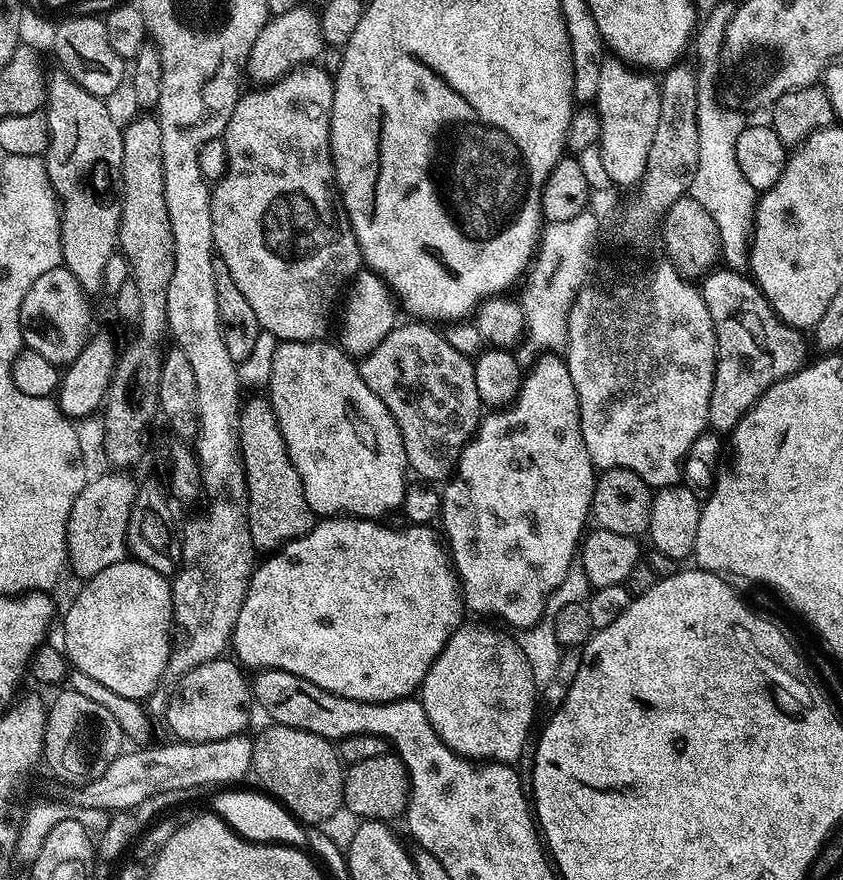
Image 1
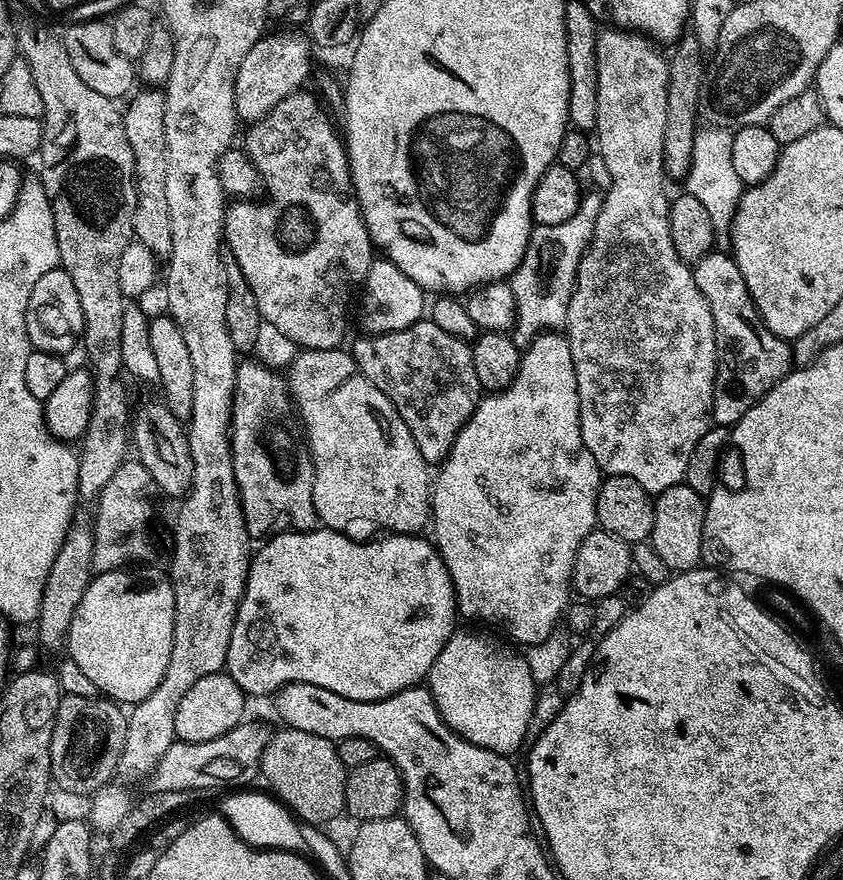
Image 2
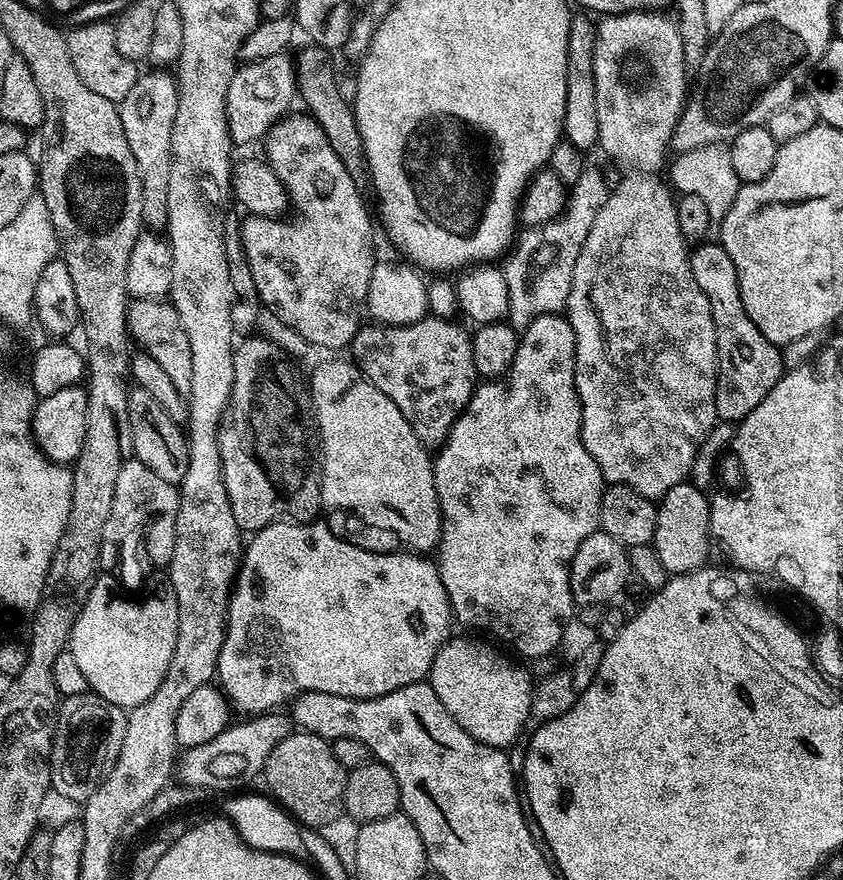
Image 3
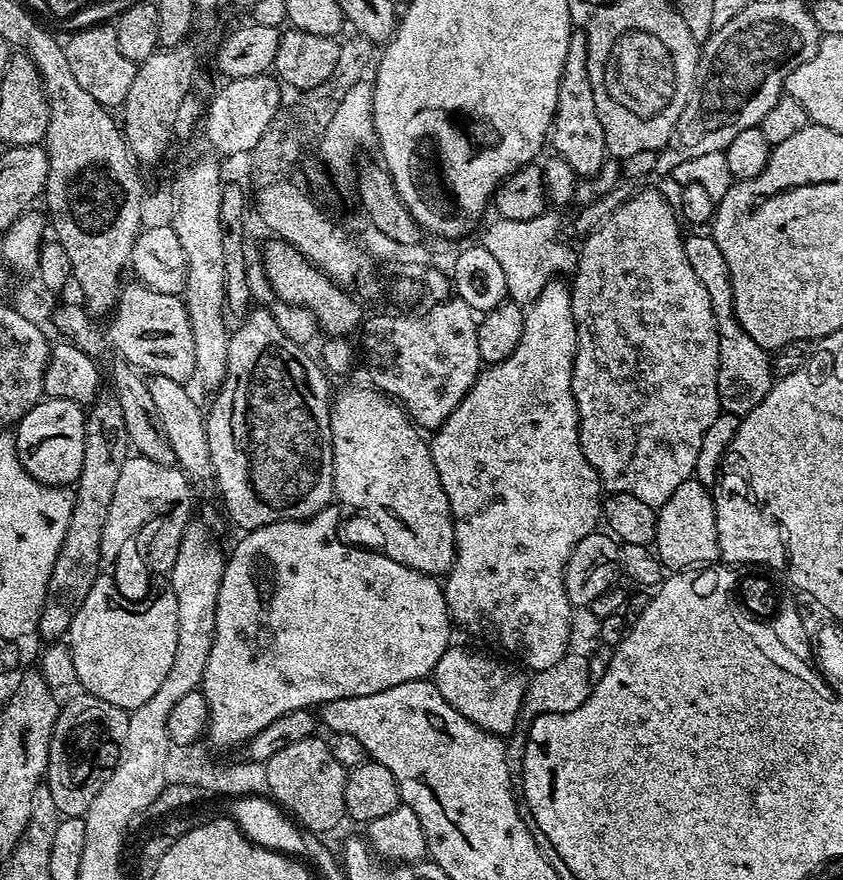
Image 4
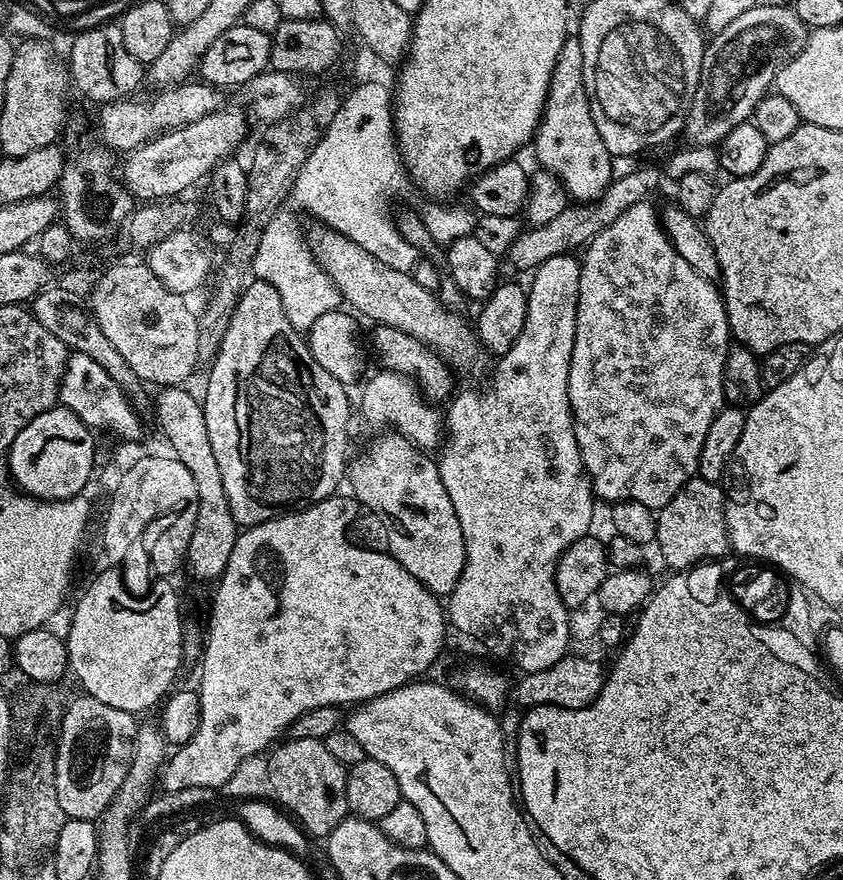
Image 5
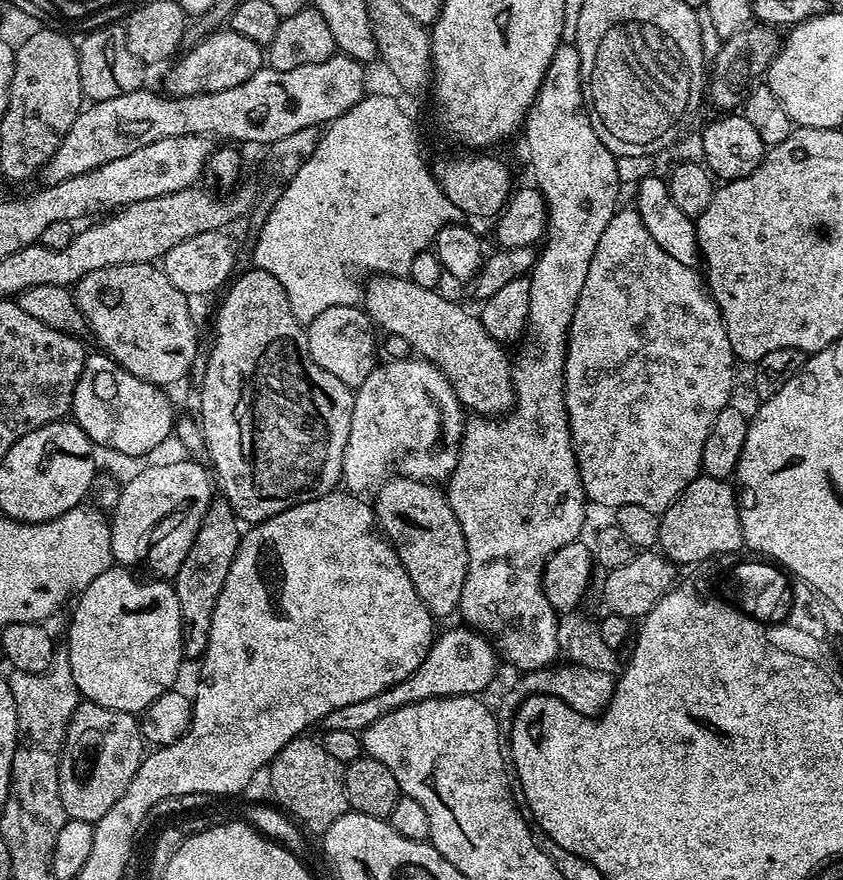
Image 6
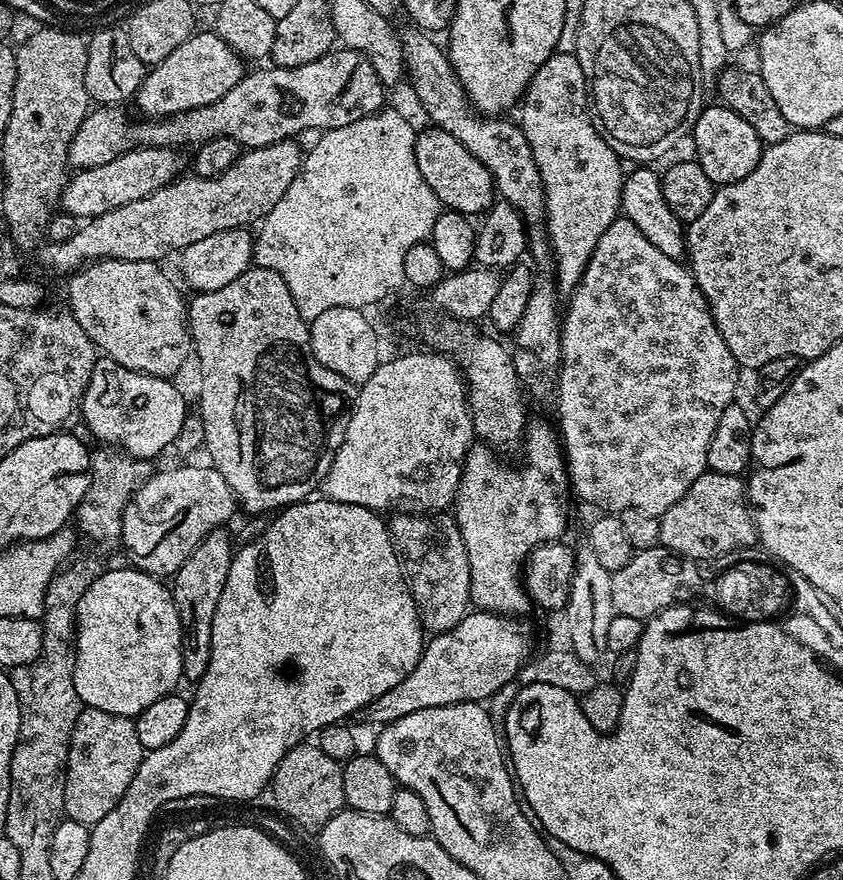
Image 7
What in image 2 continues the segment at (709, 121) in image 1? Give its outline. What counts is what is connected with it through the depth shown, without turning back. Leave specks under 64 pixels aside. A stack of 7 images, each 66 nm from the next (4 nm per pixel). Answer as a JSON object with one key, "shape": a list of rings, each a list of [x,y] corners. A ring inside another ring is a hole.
{"shape":[[[719,126],[704,127],[697,131],[694,138],[692,165],[688,175],[682,181],[682,187],[687,195],[698,198],[698,202],[702,202],[702,206],[710,214],[710,226],[714,226],[716,231],[716,244],[724,246],[729,243],[732,215],[736,213],[736,207],[746,186],[738,178],[734,170],[734,162],[730,162],[732,132]]]}

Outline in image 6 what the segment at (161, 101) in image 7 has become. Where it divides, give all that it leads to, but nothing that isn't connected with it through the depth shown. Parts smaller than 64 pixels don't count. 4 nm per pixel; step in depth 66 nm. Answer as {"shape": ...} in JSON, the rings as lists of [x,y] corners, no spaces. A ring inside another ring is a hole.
{"shape":[[[212,30],[208,35],[197,39],[197,44],[188,53],[177,55],[171,61],[168,73],[164,76],[163,91],[169,96],[193,96],[199,92],[230,90],[230,86],[242,86],[246,78],[259,72],[266,64],[263,47],[250,38],[231,30]],[[225,31],[225,32],[224,32]]]}

